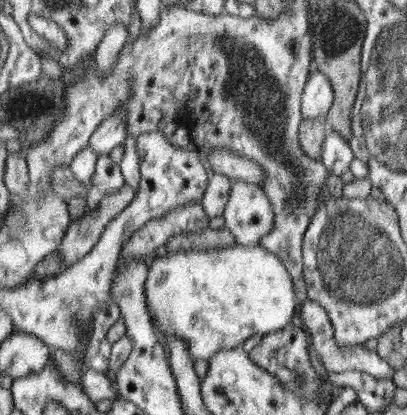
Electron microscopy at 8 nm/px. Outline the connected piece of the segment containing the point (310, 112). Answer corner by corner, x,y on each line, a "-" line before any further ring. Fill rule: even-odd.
320,71
309,75
301,97
303,119
326,116
333,103
333,87
330,80

